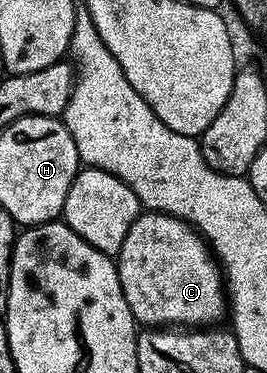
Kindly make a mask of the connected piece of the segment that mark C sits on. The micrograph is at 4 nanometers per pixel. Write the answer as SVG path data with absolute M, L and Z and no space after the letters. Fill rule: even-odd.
M153 212L140 213L124 237L123 246L116 255L116 265L124 300L128 300L135 323L143 327L210 328L227 317L228 295L218 259L210 253L206 239L179 218Z

